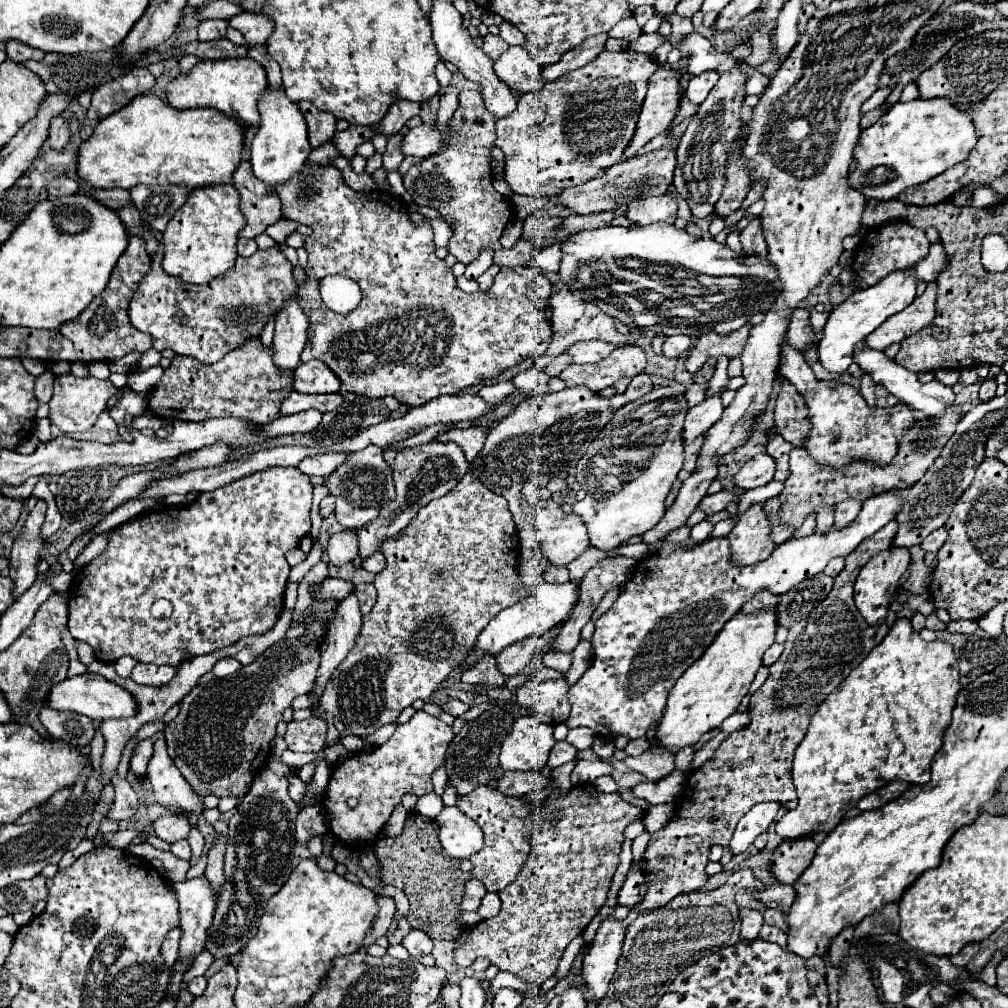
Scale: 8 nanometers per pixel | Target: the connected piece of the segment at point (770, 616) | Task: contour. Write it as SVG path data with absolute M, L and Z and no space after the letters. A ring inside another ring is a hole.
M776 608L734 614L716 634L716 640L708 646L704 656L700 656L700 660L696 660L696 664L692 664L672 688L656 730L658 742L672 752L678 752L680 746L694 746L704 732L718 728L730 714L734 714L742 698L748 694L756 670L762 666L762 654L774 644L776 626Z

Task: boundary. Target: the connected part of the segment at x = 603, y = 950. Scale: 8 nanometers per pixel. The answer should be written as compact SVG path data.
M604 920L596 932L590 952L584 956L582 988L594 994L594 1002L600 1002L604 998L604 992L608 990L608 982L614 976L616 960L620 958L622 952L624 930L626 930L624 924L614 920Z

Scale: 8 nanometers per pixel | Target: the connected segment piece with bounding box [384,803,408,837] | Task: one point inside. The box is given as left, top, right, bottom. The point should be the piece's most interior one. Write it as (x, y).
(394, 826)

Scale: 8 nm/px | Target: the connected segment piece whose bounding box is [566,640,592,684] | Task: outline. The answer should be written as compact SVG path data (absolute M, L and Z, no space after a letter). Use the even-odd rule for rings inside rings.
M582 640L572 652L572 666L566 674L568 684L574 684L584 674L584 670L590 666L590 660L592 660L592 644L588 640Z

